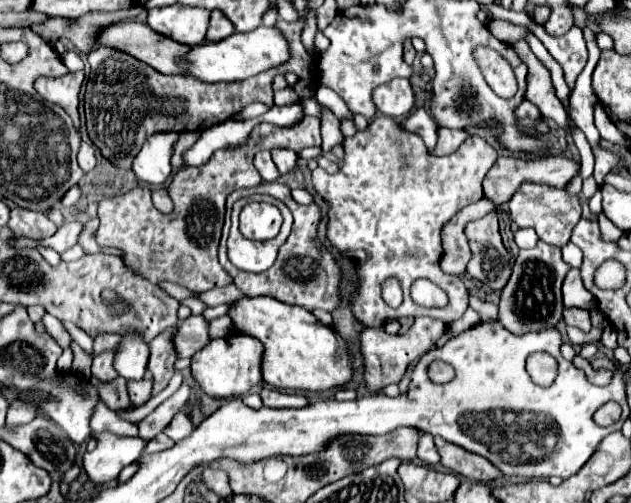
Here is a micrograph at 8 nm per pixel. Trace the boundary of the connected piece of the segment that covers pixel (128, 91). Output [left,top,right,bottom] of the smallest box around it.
[85,19,313,171]

